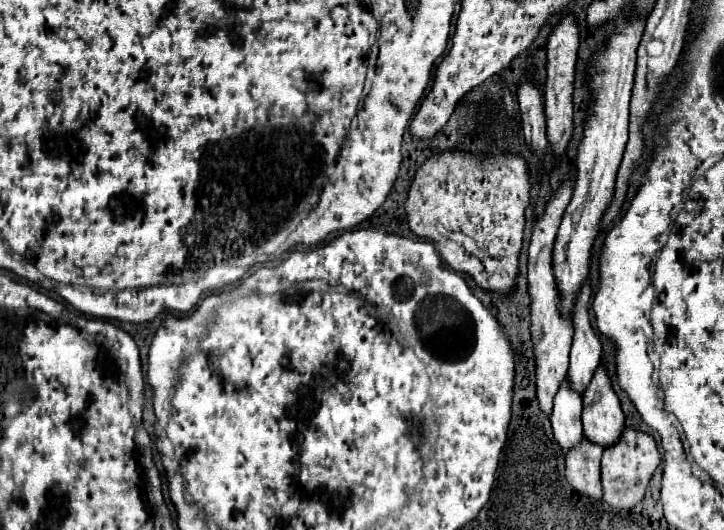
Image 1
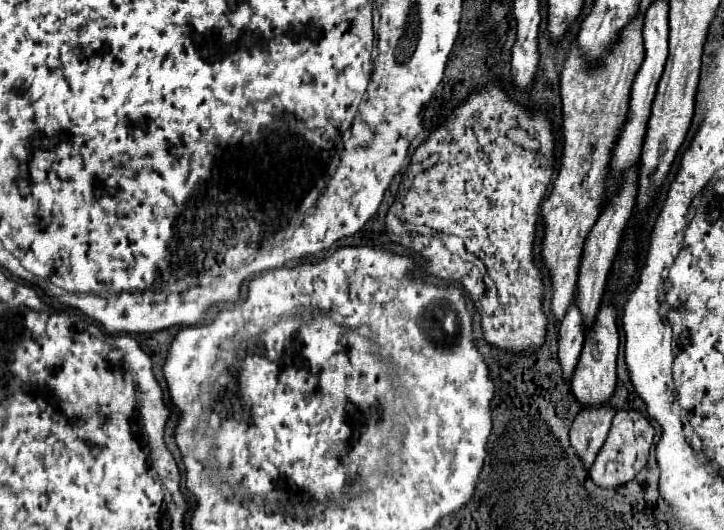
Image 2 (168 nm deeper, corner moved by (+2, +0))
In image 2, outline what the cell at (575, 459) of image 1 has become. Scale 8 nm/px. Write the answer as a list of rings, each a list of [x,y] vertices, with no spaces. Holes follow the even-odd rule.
[[[610,404],[590,406],[576,416],[570,428],[572,448],[576,450],[576,454],[580,456],[580,460],[588,470],[594,464],[594,458],[608,436],[614,414],[616,414],[616,408],[612,408]]]

